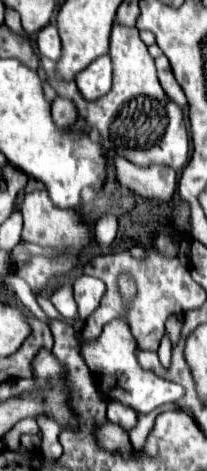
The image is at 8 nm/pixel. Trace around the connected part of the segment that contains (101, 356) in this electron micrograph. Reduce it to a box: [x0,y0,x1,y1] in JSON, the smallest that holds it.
[82,317,184,414]

